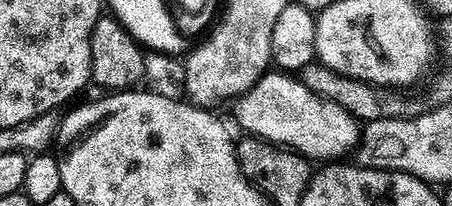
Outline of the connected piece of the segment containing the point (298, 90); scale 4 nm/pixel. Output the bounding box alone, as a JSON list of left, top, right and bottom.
[235,70,361,162]

